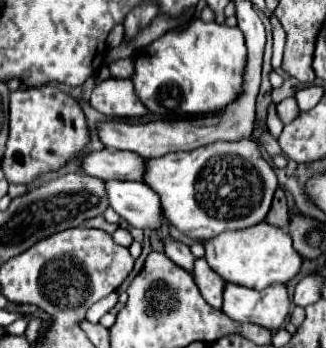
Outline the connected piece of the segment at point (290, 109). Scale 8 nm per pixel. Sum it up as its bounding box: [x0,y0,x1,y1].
[276,101,298,125]

